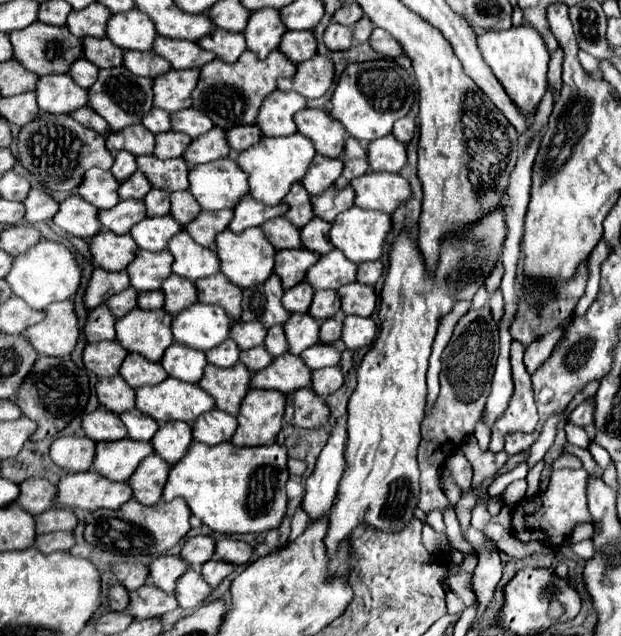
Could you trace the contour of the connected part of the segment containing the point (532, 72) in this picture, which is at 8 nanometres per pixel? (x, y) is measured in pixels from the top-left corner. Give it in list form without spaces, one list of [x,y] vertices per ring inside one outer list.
[[[529,24],[519,28],[509,28],[501,32],[485,32],[477,36],[477,46],[483,54],[483,60],[493,70],[501,86],[505,88],[511,102],[521,110],[523,116],[535,116],[543,94],[547,92],[547,64],[549,64],[549,50],[545,42]]]

